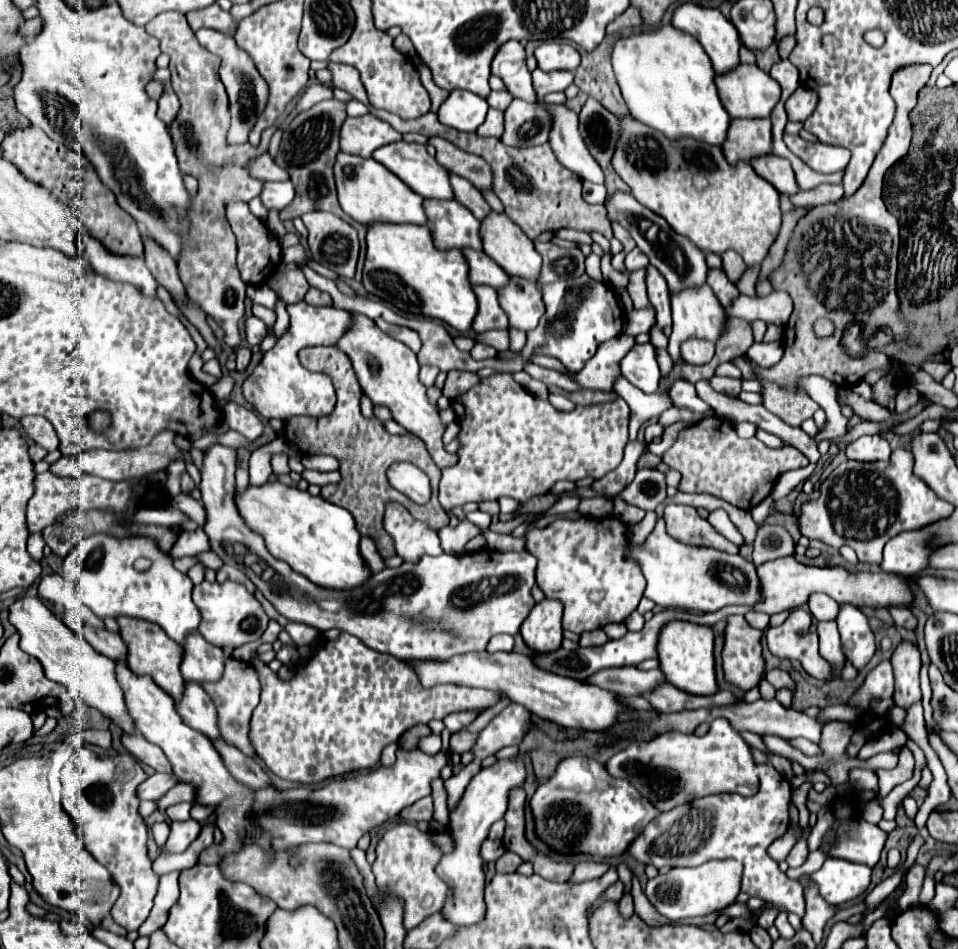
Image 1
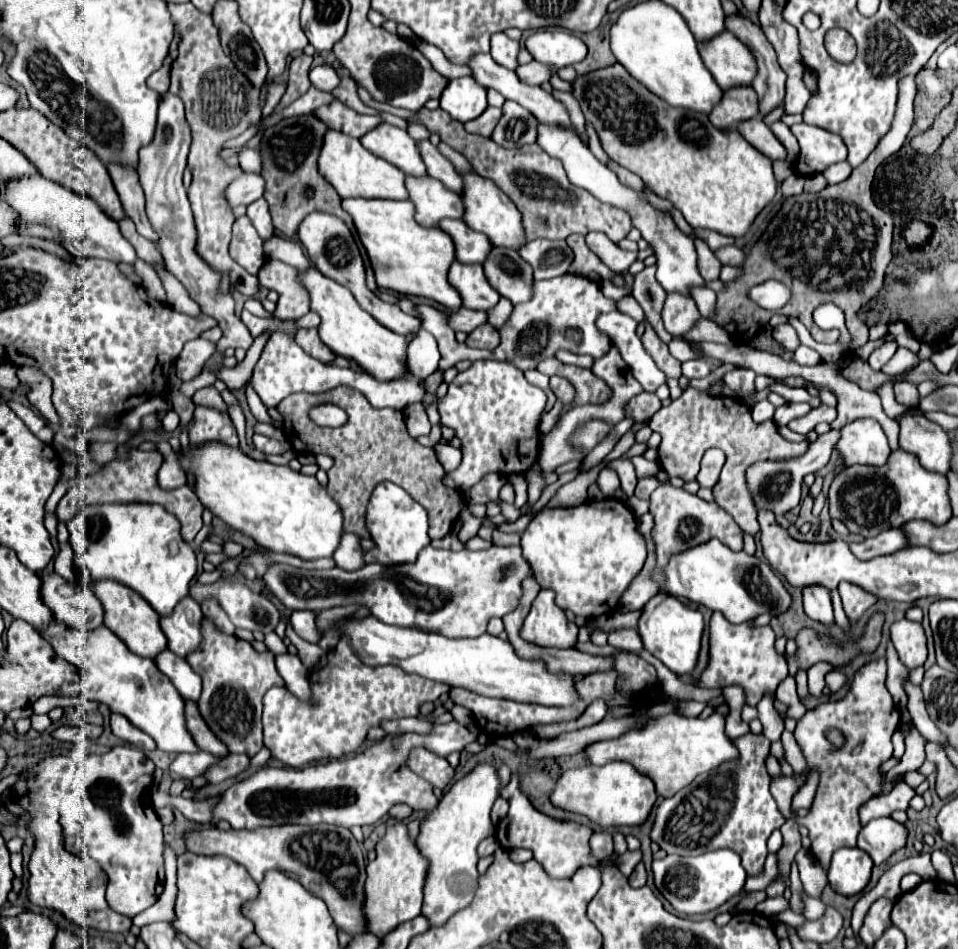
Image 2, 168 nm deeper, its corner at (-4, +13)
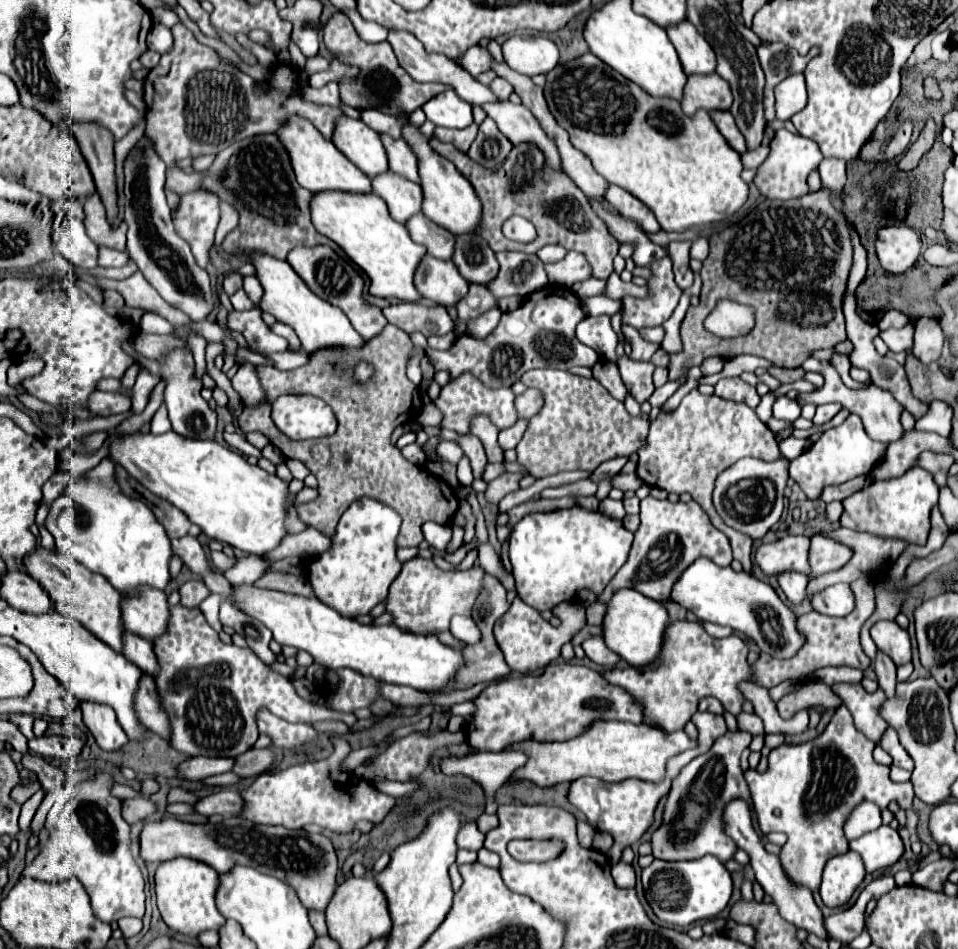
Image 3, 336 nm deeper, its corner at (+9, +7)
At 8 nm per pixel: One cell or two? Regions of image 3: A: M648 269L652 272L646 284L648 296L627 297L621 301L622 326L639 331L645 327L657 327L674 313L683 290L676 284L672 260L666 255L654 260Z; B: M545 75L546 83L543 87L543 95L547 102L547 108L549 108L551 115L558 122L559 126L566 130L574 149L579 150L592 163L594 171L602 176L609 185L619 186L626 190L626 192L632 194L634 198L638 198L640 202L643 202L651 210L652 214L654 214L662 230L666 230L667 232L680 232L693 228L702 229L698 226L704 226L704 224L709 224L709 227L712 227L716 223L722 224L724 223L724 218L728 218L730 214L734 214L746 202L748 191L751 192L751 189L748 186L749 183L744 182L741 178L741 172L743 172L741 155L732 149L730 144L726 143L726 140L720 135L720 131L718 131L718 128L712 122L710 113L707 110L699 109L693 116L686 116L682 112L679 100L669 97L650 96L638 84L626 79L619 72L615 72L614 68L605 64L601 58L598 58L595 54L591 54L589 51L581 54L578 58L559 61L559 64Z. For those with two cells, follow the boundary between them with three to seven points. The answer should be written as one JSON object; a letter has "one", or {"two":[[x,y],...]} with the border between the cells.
{"A":"one","B":"one"}

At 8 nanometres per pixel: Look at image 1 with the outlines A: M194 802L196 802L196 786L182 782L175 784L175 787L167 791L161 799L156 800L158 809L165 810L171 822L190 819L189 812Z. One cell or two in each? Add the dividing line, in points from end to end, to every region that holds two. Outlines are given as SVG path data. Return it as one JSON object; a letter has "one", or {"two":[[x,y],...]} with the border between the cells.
{"A":{"two":[[192,803],[190,801],[175,802],[170,804],[165,810]]}}

